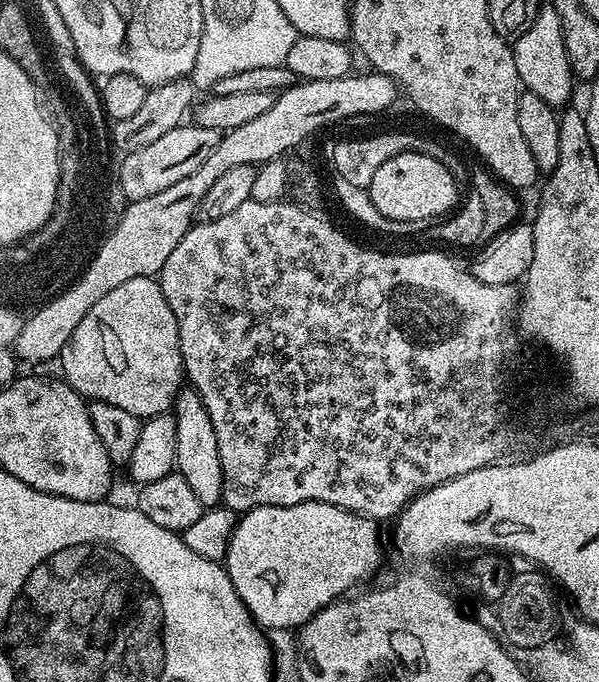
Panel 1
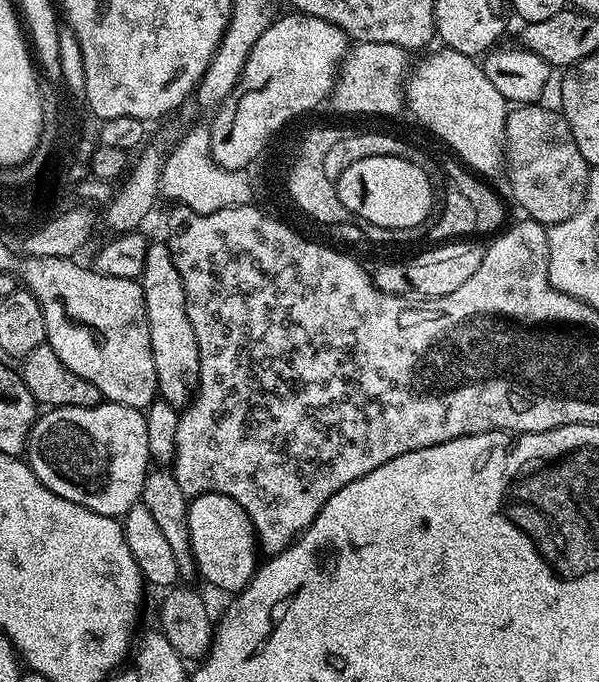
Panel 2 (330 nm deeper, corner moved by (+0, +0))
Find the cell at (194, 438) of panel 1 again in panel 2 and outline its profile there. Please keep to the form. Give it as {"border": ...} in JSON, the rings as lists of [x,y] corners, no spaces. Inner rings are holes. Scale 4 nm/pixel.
{"border":[[[149,243],[145,268],[139,281],[144,292],[146,318],[150,326],[150,350],[154,354],[156,391],[159,399],[183,410],[192,403],[200,381],[198,338],[194,338],[194,326],[190,326],[190,314],[186,314],[186,290],[182,290],[182,278],[178,274],[178,266],[174,266],[167,243]]]}

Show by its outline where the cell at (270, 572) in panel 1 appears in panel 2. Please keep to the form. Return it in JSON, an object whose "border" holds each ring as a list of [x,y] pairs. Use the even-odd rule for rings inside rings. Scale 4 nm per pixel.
{"border":[[[204,490],[189,499],[188,525],[199,579],[227,594],[241,592],[252,581],[258,567],[258,541],[248,512],[234,498]]]}

